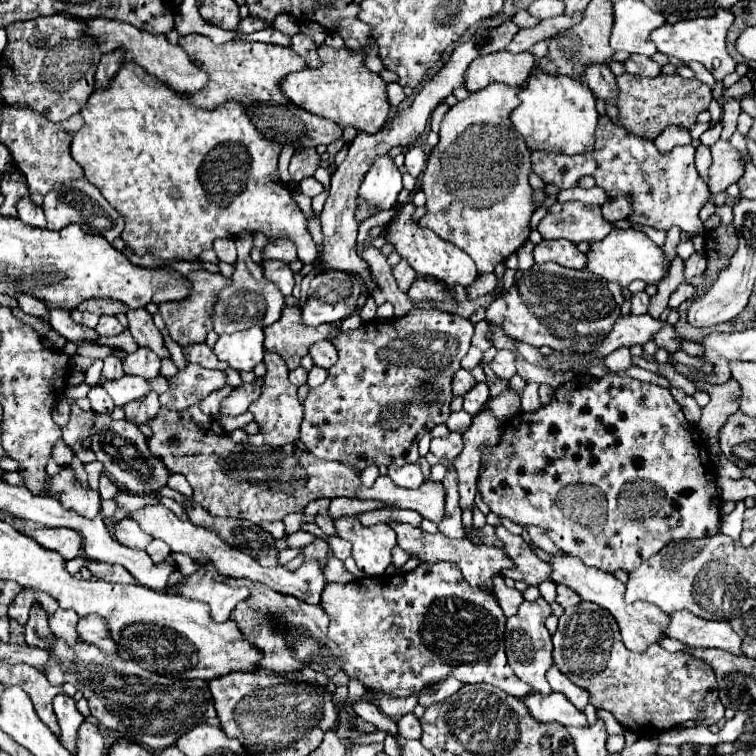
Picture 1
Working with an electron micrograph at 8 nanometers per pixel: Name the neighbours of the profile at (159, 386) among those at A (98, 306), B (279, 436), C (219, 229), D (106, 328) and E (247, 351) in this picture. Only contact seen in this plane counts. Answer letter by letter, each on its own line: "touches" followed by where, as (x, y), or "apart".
A: apart
B: apart
C: apart
D: apart
E: apart

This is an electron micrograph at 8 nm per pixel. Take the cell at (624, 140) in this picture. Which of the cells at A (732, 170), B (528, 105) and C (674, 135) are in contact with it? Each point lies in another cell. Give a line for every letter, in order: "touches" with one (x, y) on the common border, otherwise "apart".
A: touches (708, 189)
B: touches (574, 154)
C: touches (670, 150)

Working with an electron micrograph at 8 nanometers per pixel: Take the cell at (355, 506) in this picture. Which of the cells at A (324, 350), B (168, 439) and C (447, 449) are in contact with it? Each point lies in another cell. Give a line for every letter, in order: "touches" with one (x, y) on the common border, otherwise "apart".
A: apart
B: touches (360, 499)
C: apart

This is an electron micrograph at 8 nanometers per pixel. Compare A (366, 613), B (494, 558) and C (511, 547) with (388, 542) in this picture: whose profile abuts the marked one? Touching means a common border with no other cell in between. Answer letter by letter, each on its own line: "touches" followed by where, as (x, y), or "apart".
A: touches (375, 575)
B: touches (396, 535)
C: apart

